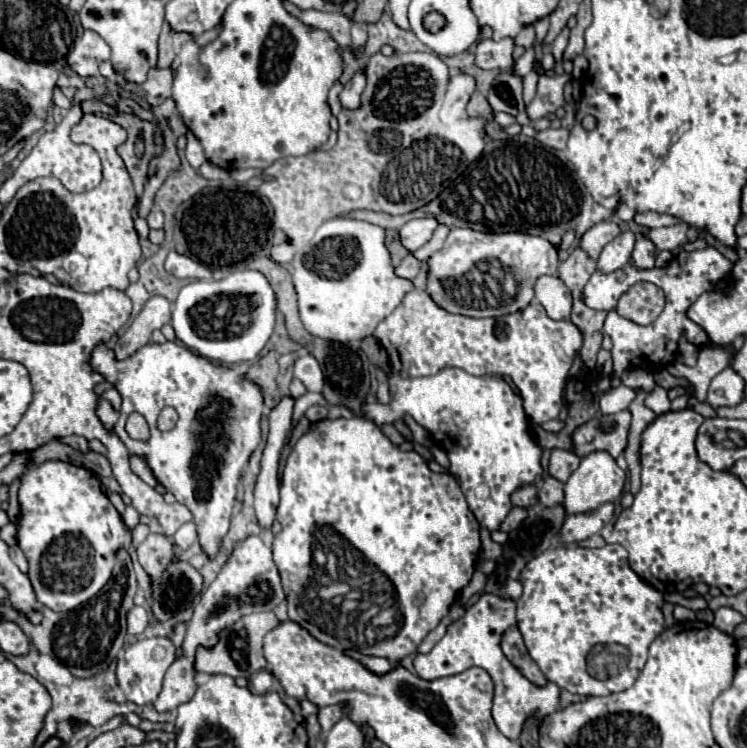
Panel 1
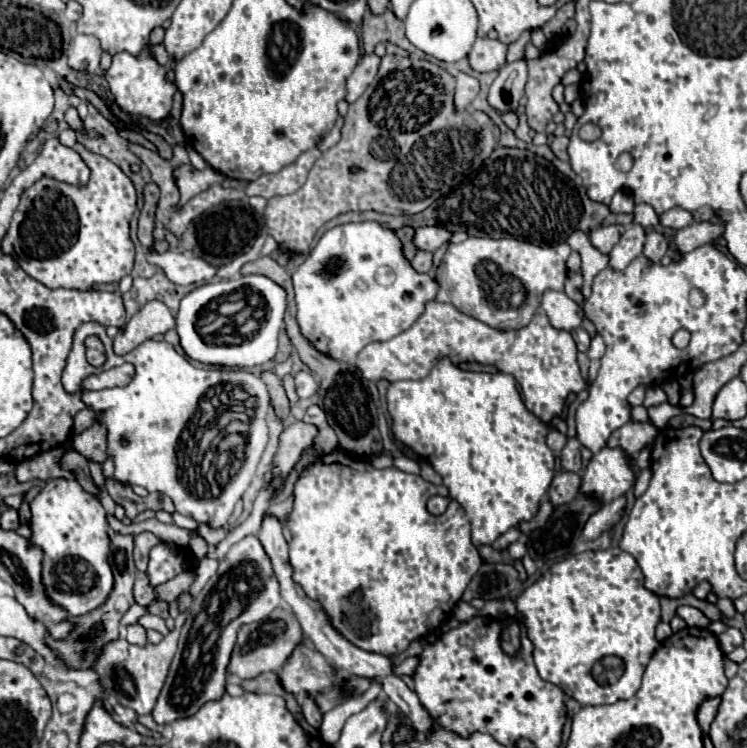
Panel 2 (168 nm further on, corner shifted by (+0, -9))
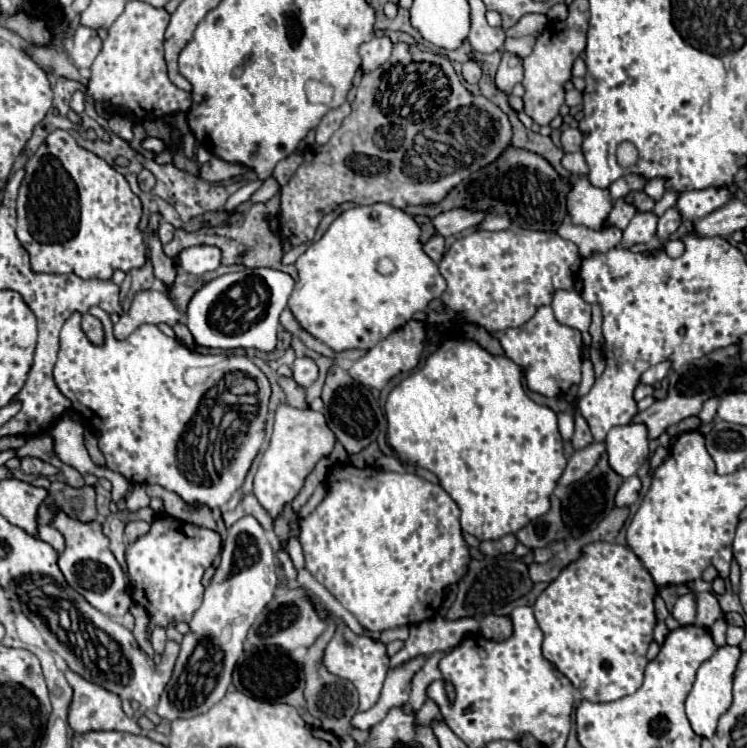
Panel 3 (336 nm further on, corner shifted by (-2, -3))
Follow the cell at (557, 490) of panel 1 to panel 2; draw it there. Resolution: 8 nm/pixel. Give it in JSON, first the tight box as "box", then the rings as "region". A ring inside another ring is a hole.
{"box":[548,470,580,506],"region":[[[566,470],[556,474],[550,484],[548,494],[550,494],[550,500],[554,506],[568,504],[570,500],[574,500],[574,496],[580,494],[580,474],[566,472]]]}

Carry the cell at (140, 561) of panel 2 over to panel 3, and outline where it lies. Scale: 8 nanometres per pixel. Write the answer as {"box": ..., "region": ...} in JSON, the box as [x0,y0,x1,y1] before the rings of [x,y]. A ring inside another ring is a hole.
{"box":[126,522,150,542],"region":[[[130,522],[126,526],[126,540],[128,542],[136,542],[136,538],[148,534],[148,530],[150,530],[150,524],[148,522]]]}

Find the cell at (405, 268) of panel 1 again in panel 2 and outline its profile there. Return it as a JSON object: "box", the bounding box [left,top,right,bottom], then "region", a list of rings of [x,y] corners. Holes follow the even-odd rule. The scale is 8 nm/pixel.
{"box":[412,250,432,272],"region":[[[420,250],[420,252],[414,256],[412,266],[414,266],[418,272],[428,272],[428,270],[432,268],[432,252]]]}

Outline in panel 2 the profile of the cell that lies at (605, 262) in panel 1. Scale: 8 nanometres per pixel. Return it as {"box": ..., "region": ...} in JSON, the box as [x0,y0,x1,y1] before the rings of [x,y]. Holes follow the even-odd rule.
{"box":[610,224,646,270],"region":[[[640,224],[628,226],[626,232],[622,234],[620,242],[610,252],[610,266],[614,270],[626,268],[634,258],[638,258],[642,254],[644,238],[646,238],[646,232],[644,232],[644,228]]]}

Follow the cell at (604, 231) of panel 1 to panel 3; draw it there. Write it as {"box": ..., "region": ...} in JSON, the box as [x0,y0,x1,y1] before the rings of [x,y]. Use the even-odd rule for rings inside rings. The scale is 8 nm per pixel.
{"box":[602,200,636,230],"region":[[[616,200],[614,206],[612,206],[612,210],[610,210],[610,214],[608,214],[608,218],[606,218],[606,222],[604,222],[604,226],[602,226],[602,230],[612,228],[612,226],[624,230],[628,226],[628,222],[632,220],[634,214],[636,214],[634,206],[626,204],[624,200]]]}

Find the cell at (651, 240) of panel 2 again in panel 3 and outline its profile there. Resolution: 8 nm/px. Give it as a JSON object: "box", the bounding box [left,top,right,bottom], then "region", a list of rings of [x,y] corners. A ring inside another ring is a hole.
{"box":[656,208,682,244],"region":[[[668,208],[666,214],[658,218],[658,230],[656,230],[658,242],[664,244],[678,230],[680,224],[682,224],[682,220],[680,220],[680,214],[676,212],[676,208]]]}

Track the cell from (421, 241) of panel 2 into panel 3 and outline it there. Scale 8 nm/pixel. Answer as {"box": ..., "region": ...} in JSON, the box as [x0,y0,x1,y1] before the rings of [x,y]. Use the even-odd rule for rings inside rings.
{"box":[432,210,484,238],"region":[[[450,210],[450,212],[442,212],[436,218],[432,218],[432,224],[434,224],[436,234],[442,236],[442,238],[446,238],[446,236],[460,234],[460,232],[476,226],[482,218],[484,218],[484,214],[480,214],[480,212]]]}

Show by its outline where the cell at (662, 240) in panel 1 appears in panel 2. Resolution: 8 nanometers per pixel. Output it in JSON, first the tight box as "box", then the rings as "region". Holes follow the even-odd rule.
{"box":[674,222,724,254],"region":[[[694,222],[676,232],[674,244],[682,254],[686,254],[694,248],[714,242],[716,238],[722,236],[722,232],[724,232],[724,222]]]}

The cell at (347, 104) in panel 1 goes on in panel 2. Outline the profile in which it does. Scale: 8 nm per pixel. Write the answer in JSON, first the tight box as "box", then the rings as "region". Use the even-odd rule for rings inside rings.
{"box":[346,52,380,102],"region":[[[374,52],[362,56],[362,60],[358,62],[358,66],[354,68],[354,72],[346,80],[346,84],[348,84],[346,100],[348,102],[354,102],[358,96],[362,96],[362,92],[374,80],[374,76],[378,72],[378,66],[380,66],[380,56],[376,56]]]}

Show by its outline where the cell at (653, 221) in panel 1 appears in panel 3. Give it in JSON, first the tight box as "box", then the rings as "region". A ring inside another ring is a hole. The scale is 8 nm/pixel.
{"box":[676,188,730,220],"region":[[[706,188],[706,190],[692,190],[684,192],[676,200],[676,210],[680,212],[682,220],[698,220],[706,214],[714,212],[716,208],[724,206],[730,200],[730,192],[726,188]]]}

